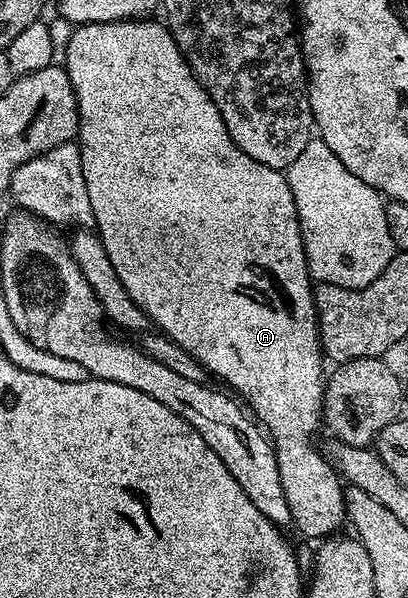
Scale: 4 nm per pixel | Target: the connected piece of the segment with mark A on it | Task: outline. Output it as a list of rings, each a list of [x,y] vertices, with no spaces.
[[[129,18],[121,22],[79,24],[72,29],[67,45],[65,69],[77,96],[77,145],[81,152],[81,172],[85,172],[85,188],[89,188],[89,204],[93,204],[95,230],[101,244],[105,244],[113,272],[117,272],[121,284],[125,284],[125,292],[129,292],[131,299],[147,313],[150,325],[164,338],[171,339],[193,355],[208,375],[216,374],[221,381],[228,382],[232,386],[230,389],[245,403],[246,409],[265,427],[275,448],[277,472],[281,472],[281,488],[285,488],[285,500],[289,504],[294,529],[299,529],[307,538],[322,540],[334,535],[339,525],[344,525],[345,486],[335,469],[323,459],[317,446],[311,443],[311,437],[321,430],[325,355],[319,345],[319,316],[315,312],[313,279],[307,270],[297,204],[284,171],[269,168],[253,160],[253,156],[245,156],[245,152],[237,148],[225,128],[225,120],[221,120],[221,112],[217,112],[217,104],[213,104],[203,85],[195,78],[171,31],[162,21],[151,21],[155,20]]]

